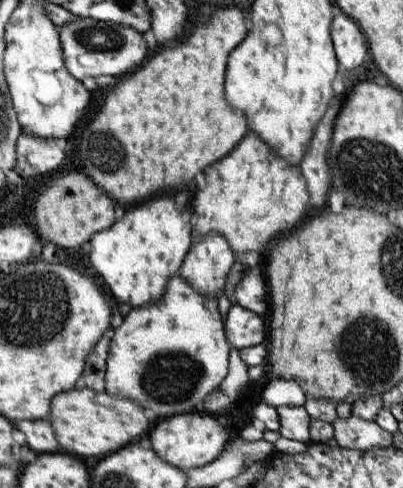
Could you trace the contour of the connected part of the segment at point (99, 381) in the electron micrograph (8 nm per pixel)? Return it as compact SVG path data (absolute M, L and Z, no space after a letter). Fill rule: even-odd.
M103 335L96 341L92 352L86 356L86 364L76 388L88 386L94 390L105 390L105 361L110 350L109 344L110 339Z

